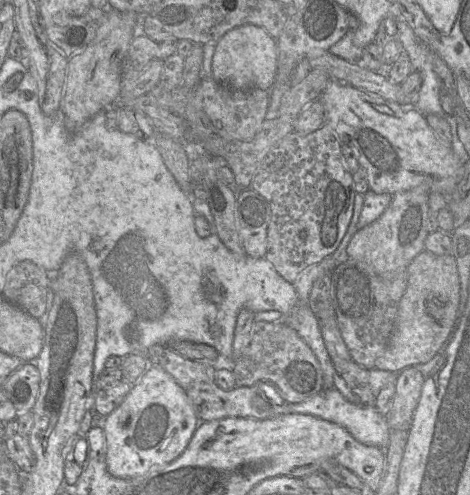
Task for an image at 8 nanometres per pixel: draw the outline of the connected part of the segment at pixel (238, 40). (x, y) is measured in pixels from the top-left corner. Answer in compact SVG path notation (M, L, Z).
M246 24L226 32L216 43L212 60L212 77L235 89L271 90L276 76L277 44L263 28Z

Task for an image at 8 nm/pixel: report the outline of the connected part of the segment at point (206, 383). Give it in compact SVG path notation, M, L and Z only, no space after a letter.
M163 344L151 346L146 353L146 357L153 366L158 366L171 375L183 389L192 404L199 422L212 421L226 417L265 419L283 414L294 414L288 413L288 406L285 402L282 403L282 405L275 405L271 403L270 408L257 410L252 405L252 399L256 395L261 397L266 395L269 400L272 400L273 398L273 395L267 395L265 391L259 387L259 384L248 387L234 387L230 390L221 389L215 383L215 369L212 362L200 362L188 359Z

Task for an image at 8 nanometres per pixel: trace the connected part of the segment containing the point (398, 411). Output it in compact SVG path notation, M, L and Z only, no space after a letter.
M413 366L397 374L393 404L386 416L391 431L410 430L424 380L422 373Z

